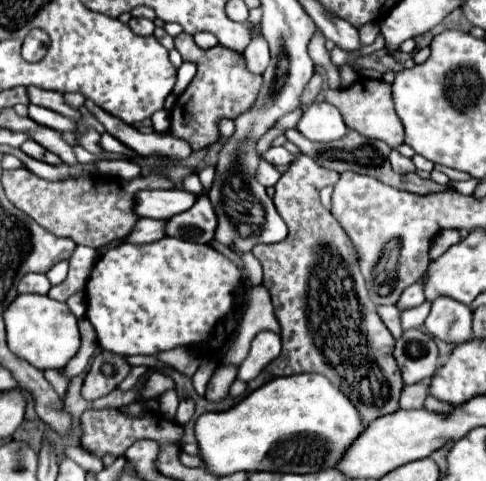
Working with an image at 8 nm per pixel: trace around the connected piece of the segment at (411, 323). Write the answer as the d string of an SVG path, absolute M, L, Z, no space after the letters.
M428 302L420 304L418 308L410 308L410 310L402 312L402 330L408 330L408 328L420 328L420 326L424 324L428 312L430 312L430 304L428 304Z

